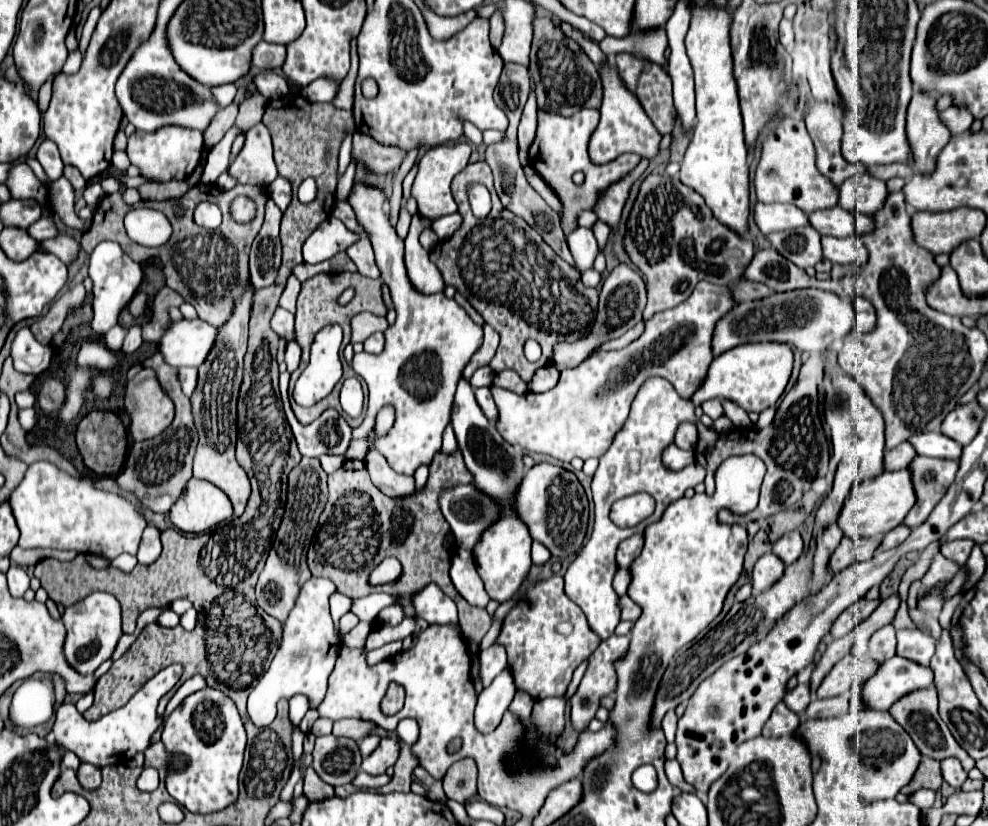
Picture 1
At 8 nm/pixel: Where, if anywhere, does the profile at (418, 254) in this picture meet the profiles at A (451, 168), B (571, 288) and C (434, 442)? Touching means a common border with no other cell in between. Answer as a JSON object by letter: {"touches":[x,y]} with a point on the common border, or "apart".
{"A":{"touches":[424,217]},"B":{"touches":[436,267]},"C":{"touches":[408,276]}}

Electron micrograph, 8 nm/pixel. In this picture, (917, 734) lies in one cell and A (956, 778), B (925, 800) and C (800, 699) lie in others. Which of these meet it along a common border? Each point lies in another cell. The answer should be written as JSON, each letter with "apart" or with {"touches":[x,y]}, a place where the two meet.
{"A":{"touches":[957,759]},"B":"apart","C":"apart"}

